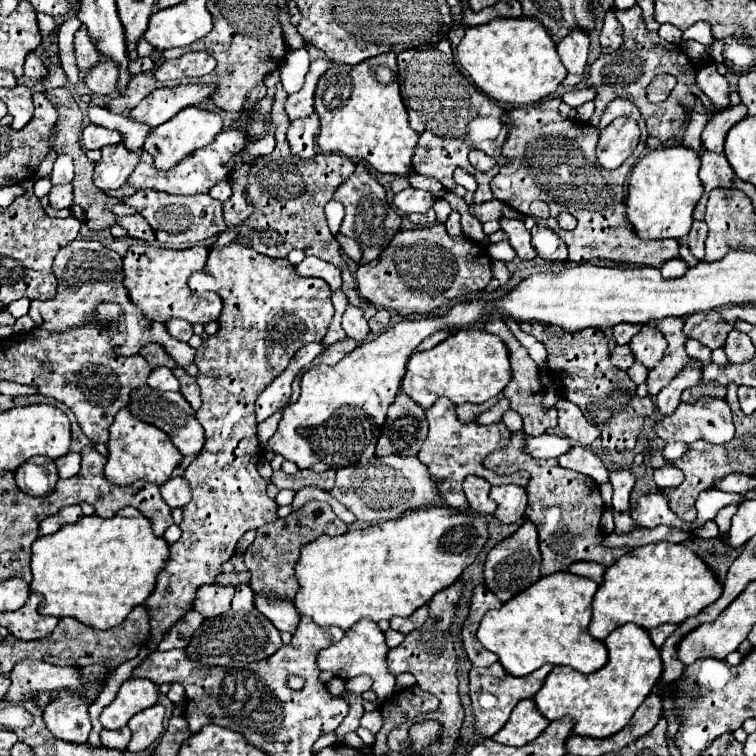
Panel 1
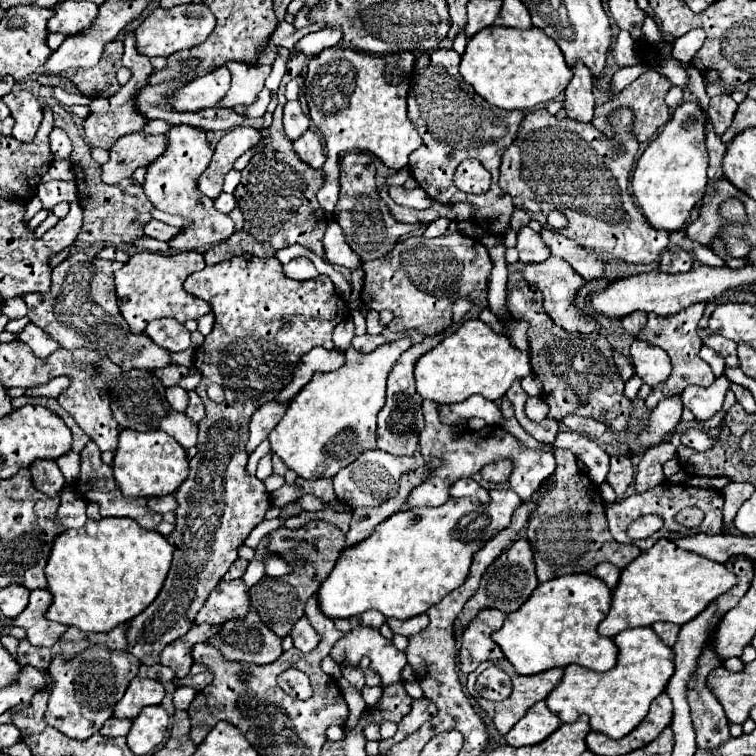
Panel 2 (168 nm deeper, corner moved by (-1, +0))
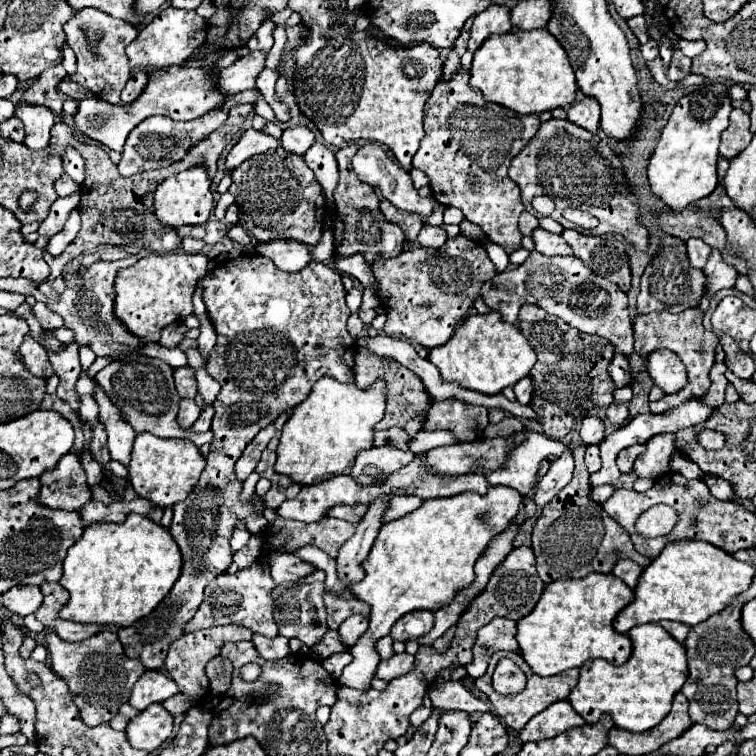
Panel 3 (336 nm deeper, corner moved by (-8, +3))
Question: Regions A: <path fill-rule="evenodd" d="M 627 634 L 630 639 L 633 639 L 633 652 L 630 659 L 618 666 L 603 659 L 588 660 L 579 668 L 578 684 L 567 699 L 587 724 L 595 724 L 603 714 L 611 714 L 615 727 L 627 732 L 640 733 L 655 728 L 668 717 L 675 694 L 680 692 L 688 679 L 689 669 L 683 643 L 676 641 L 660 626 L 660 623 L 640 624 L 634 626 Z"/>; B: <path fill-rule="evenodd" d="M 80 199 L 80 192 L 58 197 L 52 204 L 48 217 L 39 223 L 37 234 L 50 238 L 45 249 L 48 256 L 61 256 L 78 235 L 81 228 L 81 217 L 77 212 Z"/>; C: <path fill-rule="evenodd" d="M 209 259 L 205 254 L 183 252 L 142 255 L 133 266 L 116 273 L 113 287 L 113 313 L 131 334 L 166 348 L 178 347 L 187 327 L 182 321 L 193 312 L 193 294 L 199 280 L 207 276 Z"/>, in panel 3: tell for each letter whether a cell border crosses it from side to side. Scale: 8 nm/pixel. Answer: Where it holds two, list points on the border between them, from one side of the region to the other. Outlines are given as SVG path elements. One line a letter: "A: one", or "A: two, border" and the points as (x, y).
A: one
B: two, border (76, 210), (74, 209), (69, 214), (63, 228), (49, 237)
C: two, border (181, 321), (178, 320), (168, 325), (161, 332), (159, 342)

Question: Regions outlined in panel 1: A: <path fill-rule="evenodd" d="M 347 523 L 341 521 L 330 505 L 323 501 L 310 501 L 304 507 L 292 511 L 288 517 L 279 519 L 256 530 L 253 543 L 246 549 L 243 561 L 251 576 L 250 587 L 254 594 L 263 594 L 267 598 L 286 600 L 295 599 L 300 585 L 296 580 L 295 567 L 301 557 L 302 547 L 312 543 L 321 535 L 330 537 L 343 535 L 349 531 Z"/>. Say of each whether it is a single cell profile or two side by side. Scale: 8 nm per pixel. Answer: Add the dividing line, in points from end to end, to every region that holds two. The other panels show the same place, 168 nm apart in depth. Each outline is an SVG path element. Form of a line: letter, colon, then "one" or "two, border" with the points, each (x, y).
A: one

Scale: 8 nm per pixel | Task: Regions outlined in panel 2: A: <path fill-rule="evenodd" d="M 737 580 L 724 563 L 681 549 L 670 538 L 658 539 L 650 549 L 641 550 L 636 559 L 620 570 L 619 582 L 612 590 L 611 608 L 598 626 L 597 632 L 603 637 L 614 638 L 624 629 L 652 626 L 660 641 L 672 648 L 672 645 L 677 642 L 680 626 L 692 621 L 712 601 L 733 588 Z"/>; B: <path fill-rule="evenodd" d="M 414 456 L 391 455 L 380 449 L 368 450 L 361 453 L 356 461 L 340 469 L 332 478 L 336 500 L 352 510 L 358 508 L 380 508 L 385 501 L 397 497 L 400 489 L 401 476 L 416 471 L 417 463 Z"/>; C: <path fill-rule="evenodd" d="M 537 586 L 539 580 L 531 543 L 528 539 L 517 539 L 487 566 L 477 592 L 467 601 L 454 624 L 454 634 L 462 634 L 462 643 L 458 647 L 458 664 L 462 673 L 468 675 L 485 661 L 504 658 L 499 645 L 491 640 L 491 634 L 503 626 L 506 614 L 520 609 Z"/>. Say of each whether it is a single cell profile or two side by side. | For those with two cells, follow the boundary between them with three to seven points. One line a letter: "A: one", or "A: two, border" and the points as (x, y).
A: two, border (652, 626), (658, 621), (669, 621), (679, 626)
B: one
C: two, border (506, 613), (499, 608), (483, 608), (460, 632)

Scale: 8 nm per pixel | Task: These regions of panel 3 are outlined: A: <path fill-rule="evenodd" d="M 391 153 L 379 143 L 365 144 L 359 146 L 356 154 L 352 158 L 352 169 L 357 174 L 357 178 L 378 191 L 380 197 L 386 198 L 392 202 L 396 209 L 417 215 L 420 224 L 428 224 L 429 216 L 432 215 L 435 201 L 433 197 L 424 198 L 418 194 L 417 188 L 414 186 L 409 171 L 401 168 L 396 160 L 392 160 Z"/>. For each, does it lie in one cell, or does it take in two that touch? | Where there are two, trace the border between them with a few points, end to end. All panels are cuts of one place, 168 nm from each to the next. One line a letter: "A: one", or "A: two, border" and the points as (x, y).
A: one

